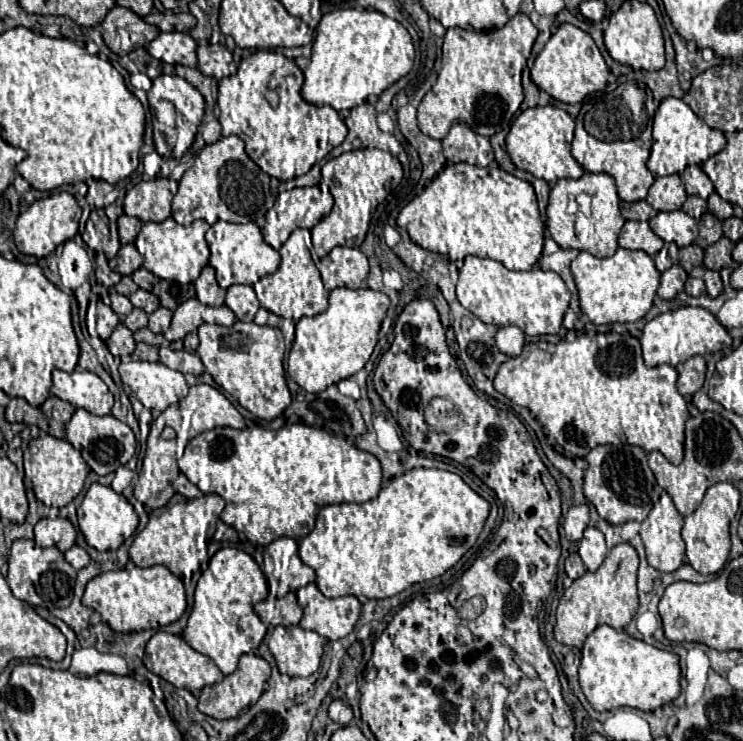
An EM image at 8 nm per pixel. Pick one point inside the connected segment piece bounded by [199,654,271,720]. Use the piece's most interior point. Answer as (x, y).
(242, 689)

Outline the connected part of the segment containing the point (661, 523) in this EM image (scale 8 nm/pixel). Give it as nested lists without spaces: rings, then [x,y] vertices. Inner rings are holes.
[[[667,492],[653,506],[641,524],[641,538],[647,550],[649,566],[661,572],[673,572],[685,562],[685,542],[681,538],[683,516],[673,506]]]

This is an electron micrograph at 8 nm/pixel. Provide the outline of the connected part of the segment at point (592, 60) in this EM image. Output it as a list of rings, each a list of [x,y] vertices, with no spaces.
[[[561,24],[559,30],[549,38],[545,48],[539,52],[535,58],[535,64],[531,68],[531,78],[533,82],[545,90],[551,98],[565,102],[565,104],[577,104],[585,96],[605,88],[609,76],[609,68],[595,46],[593,38],[583,32],[581,28],[573,24]]]

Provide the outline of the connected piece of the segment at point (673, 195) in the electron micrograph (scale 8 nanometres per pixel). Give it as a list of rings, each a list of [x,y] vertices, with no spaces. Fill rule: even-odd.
[[[671,174],[663,178],[657,176],[647,194],[647,202],[659,212],[679,210],[685,204],[685,200],[687,200],[687,192],[679,174]]]

